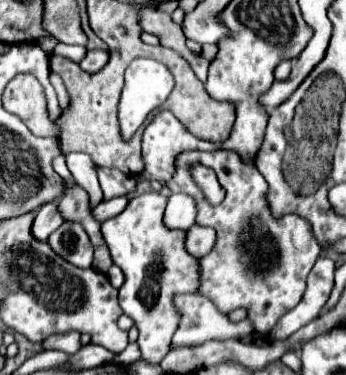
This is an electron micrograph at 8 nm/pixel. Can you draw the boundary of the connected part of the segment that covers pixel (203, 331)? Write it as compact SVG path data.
M174 295L174 307L178 309L180 325L174 333L172 347L196 347L210 339L238 339L254 333L247 318L238 323L228 321L202 295Z

